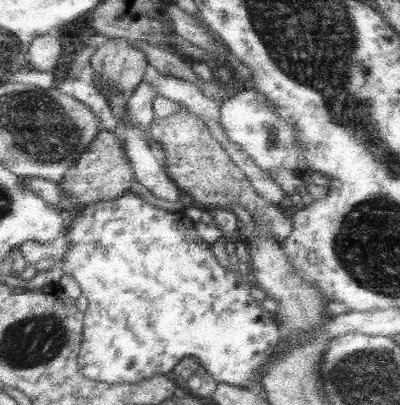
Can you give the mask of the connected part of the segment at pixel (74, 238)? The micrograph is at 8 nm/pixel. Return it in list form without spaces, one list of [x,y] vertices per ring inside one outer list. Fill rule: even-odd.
[[[128,190],[118,198],[101,201],[91,205],[85,205],[83,210],[77,213],[68,214],[67,230],[67,252],[61,258],[59,264],[63,274],[70,276],[77,282],[80,294],[87,299],[87,309],[82,314],[82,338],[77,355],[77,366],[79,372],[89,380],[105,384],[130,385],[155,374],[169,374],[175,367],[175,363],[183,357],[197,359],[199,365],[216,382],[231,384],[233,386],[245,387],[251,384],[251,378],[257,374],[261,362],[265,362],[269,354],[275,350],[279,341],[279,326],[271,311],[265,311],[250,295],[251,283],[243,283],[241,273],[229,272],[223,266],[217,264],[215,256],[211,254],[211,246],[198,238],[195,232],[193,221],[186,219],[180,210],[165,211],[150,203],[144,202],[141,198]]]

